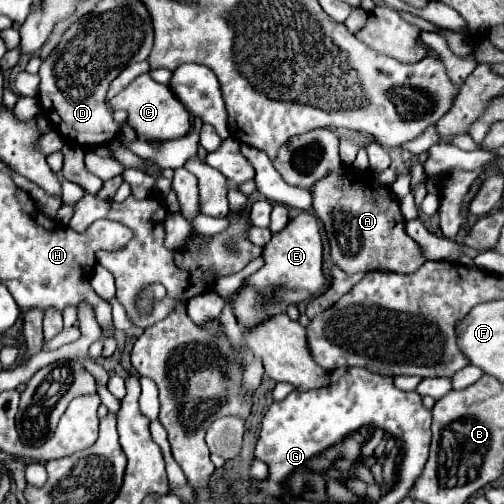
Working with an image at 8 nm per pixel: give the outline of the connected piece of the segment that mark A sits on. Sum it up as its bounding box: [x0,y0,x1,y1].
[313,167,427,275]

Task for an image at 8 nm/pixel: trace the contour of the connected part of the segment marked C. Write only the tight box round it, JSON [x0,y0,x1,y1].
[109,73,191,141]

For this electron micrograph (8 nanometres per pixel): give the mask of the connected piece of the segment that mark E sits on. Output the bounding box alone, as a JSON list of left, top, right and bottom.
[233,211,325,329]

